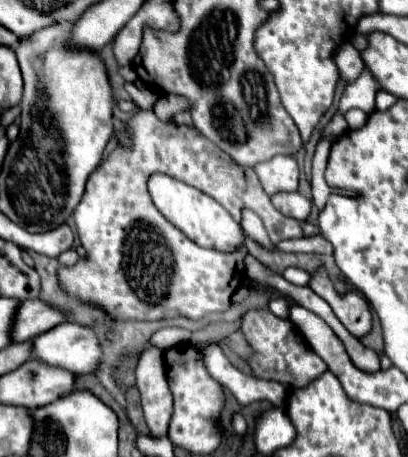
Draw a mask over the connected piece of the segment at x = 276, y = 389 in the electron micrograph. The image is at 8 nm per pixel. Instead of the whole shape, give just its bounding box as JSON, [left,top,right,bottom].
[202,344,286,408]

